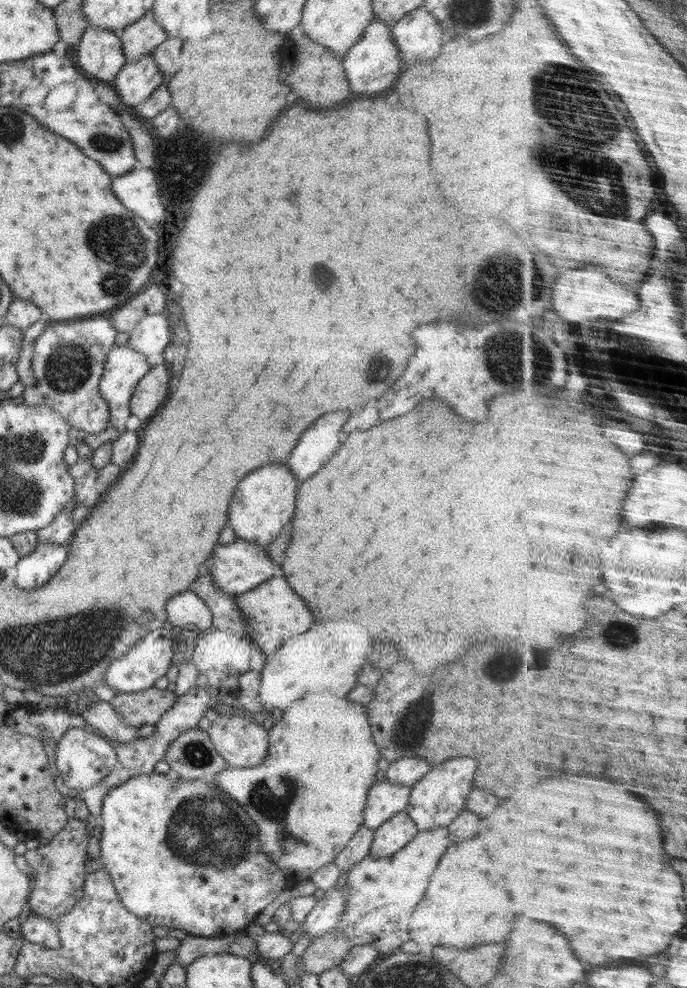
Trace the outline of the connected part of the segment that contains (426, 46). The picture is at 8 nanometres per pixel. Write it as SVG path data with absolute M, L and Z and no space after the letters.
M424 6L405 14L392 25L392 37L400 47L400 61L404 66L410 66L414 62L412 58L436 58L442 50L442 36L444 30L440 22Z

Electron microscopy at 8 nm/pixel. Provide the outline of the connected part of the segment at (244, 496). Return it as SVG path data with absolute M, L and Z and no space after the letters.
M266 464L260 470L250 472L236 488L228 510L229 525L233 528L236 538L246 539L266 547L290 523L296 510L296 490L298 479L286 464Z

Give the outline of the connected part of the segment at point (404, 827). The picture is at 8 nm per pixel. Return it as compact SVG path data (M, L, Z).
M406 811L396 813L375 830L368 856L390 856L406 846L417 832L416 823Z

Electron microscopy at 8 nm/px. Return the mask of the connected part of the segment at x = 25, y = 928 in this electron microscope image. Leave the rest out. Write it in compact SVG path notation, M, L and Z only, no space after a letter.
M26 911L21 916L20 930L17 936L23 941L28 941L54 949L60 947L60 938L57 932L57 926L50 923L50 920L40 915L34 915Z

